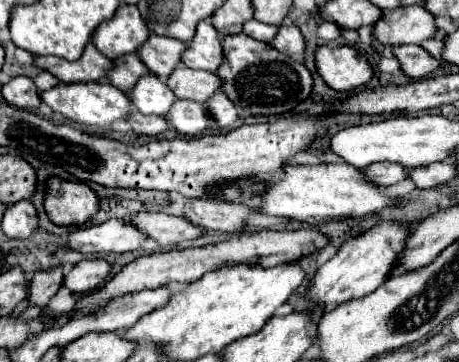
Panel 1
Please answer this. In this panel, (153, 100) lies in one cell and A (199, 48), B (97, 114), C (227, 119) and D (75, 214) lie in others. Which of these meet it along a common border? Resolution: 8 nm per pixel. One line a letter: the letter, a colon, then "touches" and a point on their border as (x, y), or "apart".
A: apart
B: touches (130, 101)
C: apart
D: apart

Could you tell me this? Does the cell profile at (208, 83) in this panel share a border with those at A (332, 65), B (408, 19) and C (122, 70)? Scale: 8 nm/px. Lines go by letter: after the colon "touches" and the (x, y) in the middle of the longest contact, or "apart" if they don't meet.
A: apart
B: apart
C: apart

